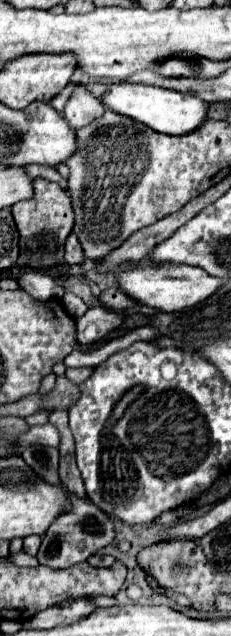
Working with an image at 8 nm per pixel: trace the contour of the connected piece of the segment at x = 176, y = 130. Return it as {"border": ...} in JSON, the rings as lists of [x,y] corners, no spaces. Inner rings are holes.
{"border":[[[117,82],[111,84],[103,94],[101,94],[101,104],[113,112],[119,112],[121,116],[131,116],[131,120],[141,122],[155,132],[161,134],[187,134],[193,132],[205,118],[207,118],[207,104],[191,94],[181,94],[175,90],[167,88],[157,88],[157,86],[147,86],[147,84],[129,84],[129,82]]]}

